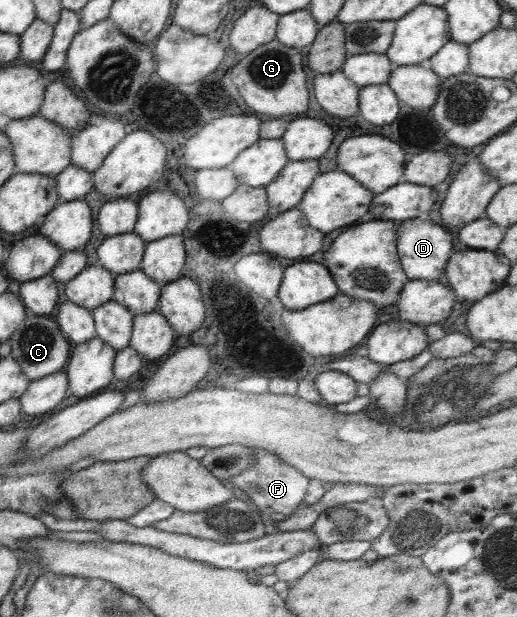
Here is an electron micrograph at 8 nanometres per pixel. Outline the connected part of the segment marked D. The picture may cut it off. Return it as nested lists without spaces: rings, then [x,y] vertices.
[[[417,217],[398,222],[396,247],[402,267],[411,280],[439,280],[445,274],[449,257],[453,254],[453,239],[449,230],[442,224]]]

